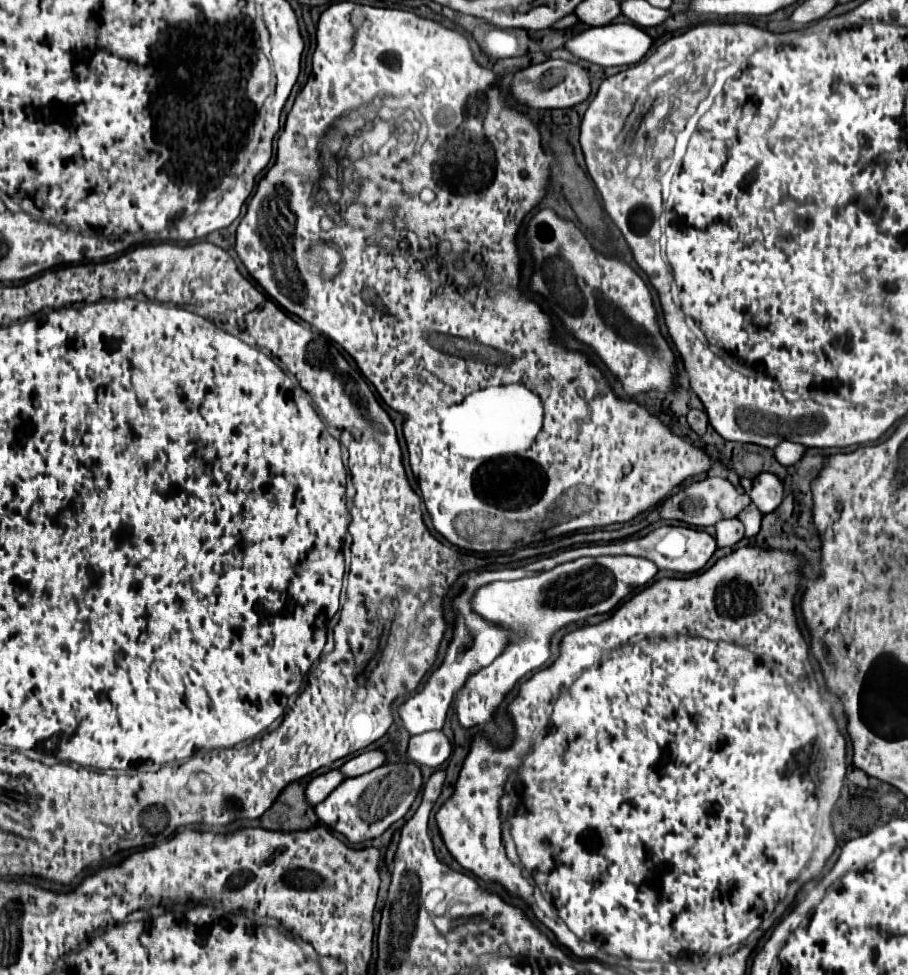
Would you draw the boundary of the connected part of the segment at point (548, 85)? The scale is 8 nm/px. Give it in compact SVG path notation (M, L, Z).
M549 59L545 63L531 65L519 71L513 79L511 91L521 103L535 109L567 109L583 103L589 97L591 79L589 79L589 71L577 63L563 59Z

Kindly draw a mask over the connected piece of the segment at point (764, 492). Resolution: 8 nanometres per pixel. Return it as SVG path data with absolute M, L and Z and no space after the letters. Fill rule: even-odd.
M761 473L753 479L751 501L761 509L761 513L769 513L777 509L783 501L783 481L773 473Z

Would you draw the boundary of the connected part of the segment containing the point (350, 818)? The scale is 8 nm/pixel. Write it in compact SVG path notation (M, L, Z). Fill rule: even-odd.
M385 763L365 775L343 781L325 801L315 807L315 811L321 823L347 837L351 845L357 845L383 835L395 821L403 819L421 791L421 785L423 775L417 763Z

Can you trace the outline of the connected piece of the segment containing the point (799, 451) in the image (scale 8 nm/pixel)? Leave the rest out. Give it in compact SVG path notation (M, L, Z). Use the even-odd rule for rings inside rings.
M783 441L783 443L775 449L775 457L777 457L777 461L779 461L781 465L789 467L789 465L795 465L795 463L803 457L805 449L807 449L807 447L805 447L805 445L801 445L801 443Z

